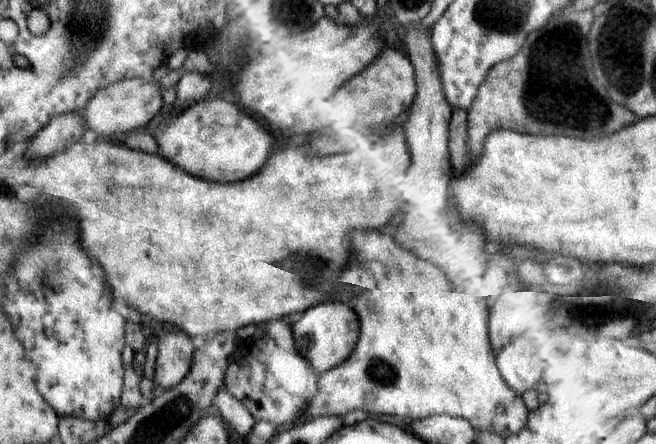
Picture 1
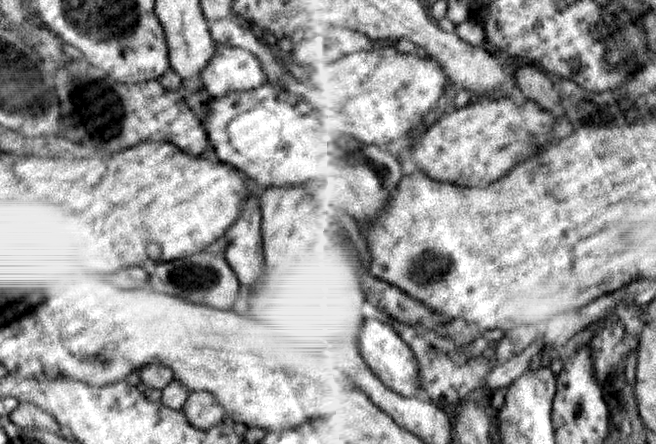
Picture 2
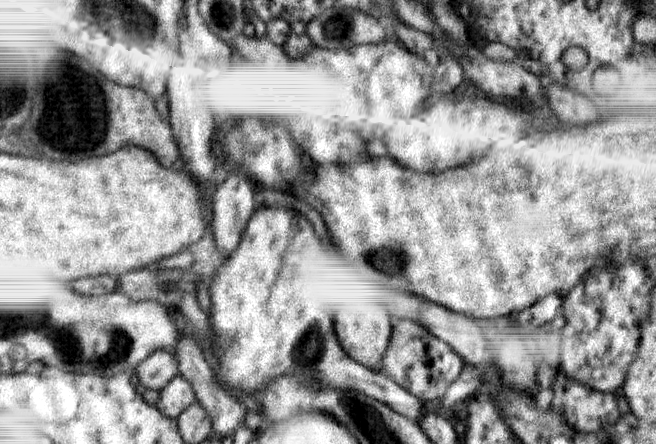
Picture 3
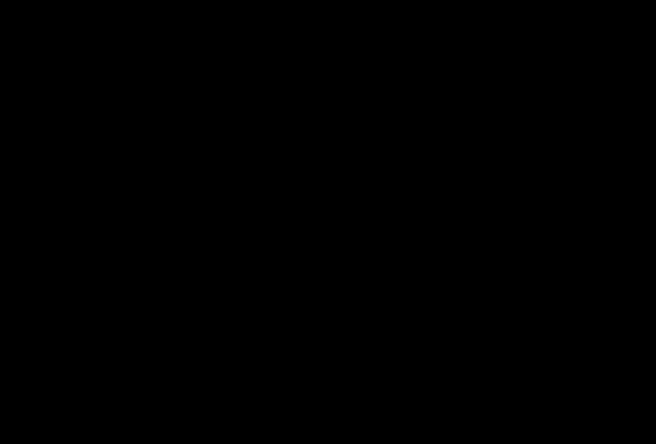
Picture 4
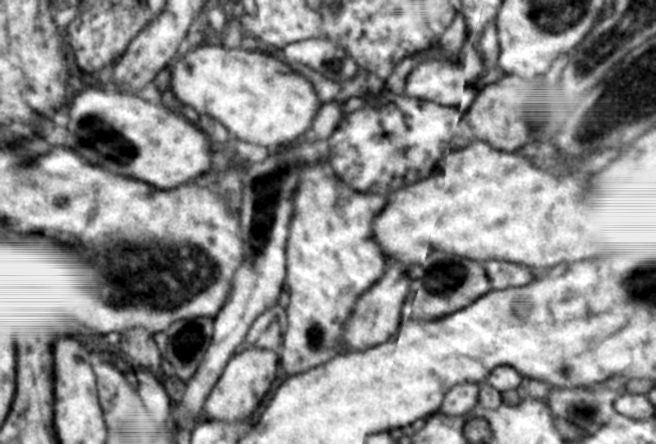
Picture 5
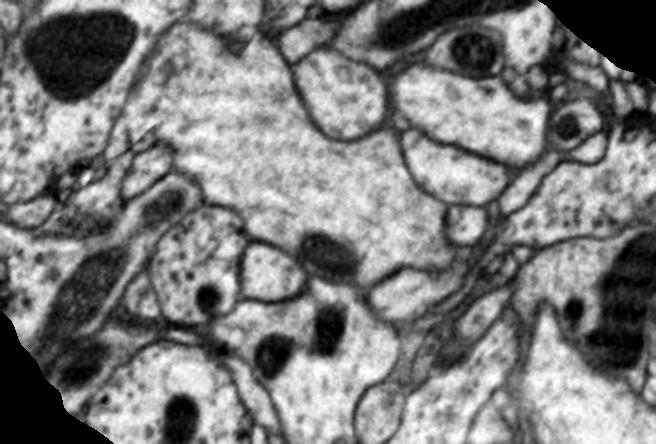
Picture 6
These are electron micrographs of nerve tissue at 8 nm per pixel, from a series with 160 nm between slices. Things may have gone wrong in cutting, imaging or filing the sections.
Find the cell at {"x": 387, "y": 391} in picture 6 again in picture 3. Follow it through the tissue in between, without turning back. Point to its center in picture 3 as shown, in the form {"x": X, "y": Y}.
{"x": 161, "y": 368}

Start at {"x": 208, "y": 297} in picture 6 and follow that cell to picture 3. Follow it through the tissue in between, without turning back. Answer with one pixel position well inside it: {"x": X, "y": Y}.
{"x": 424, "y": 367}

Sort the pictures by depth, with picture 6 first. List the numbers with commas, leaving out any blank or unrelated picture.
6, 1, 3, 2, 5

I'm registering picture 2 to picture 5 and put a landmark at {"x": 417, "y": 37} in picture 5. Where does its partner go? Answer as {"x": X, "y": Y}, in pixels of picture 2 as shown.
{"x": 234, "y": 18}

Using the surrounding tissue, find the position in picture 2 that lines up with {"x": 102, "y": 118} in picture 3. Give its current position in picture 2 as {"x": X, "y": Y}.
{"x": 109, "y": 112}

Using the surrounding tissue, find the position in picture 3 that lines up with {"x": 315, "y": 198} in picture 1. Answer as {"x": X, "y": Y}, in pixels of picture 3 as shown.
{"x": 319, "y": 192}

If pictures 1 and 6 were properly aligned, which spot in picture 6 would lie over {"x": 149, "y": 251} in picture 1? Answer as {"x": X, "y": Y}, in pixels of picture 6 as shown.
{"x": 155, "y": 110}

